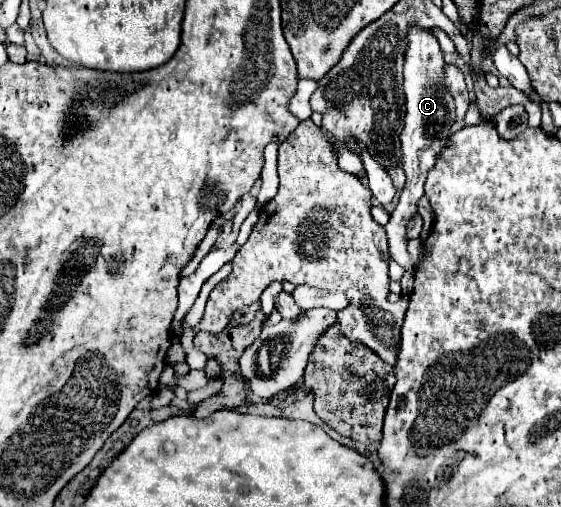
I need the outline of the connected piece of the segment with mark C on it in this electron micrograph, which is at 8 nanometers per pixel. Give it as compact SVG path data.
M413 26L409 30L409 46L405 52L405 72L403 72L407 114L405 114L405 126L401 132L401 152L403 152L403 168L405 168L407 184L401 192L397 207L391 214L391 222L385 226L389 234L389 252L393 260L405 270L413 268L407 254L407 228L405 226L417 213L417 204L423 196L425 176L435 164L435 158L441 152L441 148L445 148L447 138L451 136L451 124L455 122L455 104L443 84L443 66L445 66L445 60L443 60L443 54L435 36L429 30L419 30Z

